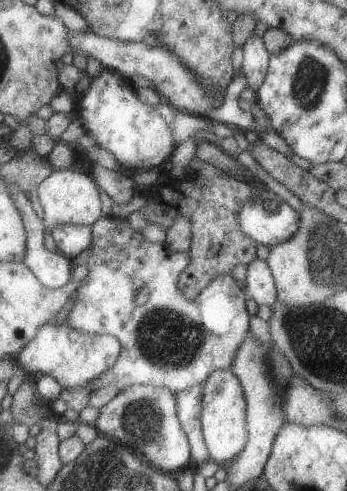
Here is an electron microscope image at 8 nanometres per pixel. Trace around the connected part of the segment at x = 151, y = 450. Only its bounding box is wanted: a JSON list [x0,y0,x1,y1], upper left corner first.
[94,385,194,475]

